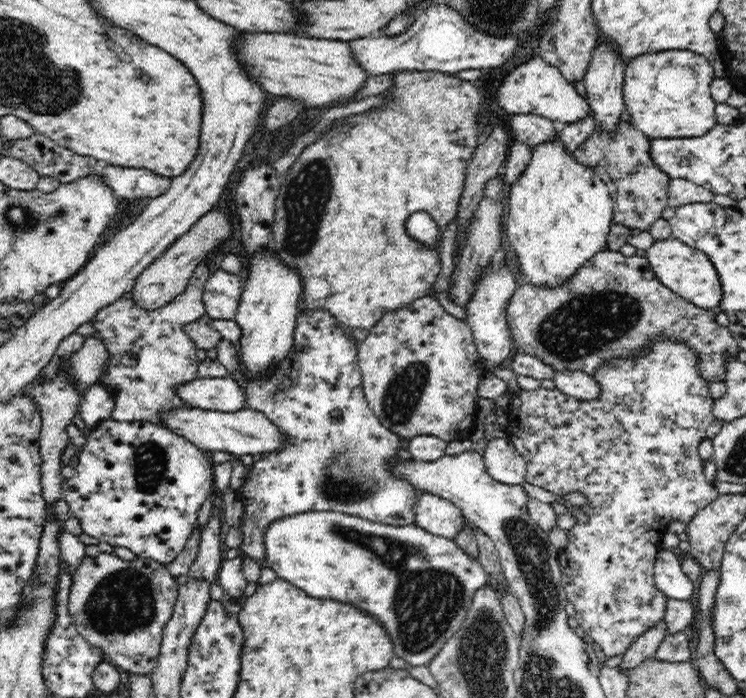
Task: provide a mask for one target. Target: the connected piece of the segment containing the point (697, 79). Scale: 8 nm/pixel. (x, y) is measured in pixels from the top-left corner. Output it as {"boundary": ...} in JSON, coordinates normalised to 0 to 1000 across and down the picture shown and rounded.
{"boundary":[[[891,72],[849,83],[838,92],[836,148],[847,179],[869,199],[938,198],[962,175],[953,119],[960,102],[949,85],[928,72]]]}

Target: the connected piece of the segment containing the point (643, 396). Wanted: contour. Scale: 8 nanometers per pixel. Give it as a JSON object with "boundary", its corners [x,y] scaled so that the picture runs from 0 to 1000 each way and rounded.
{"boundary":[[[887,484],[870,500],[865,503],[861,500],[850,513],[820,514],[812,523],[806,524],[796,536],[806,556],[806,566],[799,573],[777,573],[749,563],[744,554],[733,557],[727,553],[717,559],[696,556],[685,567],[680,589],[682,607],[677,619],[680,620],[680,629],[704,656],[706,665],[704,691],[728,699],[745,711],[759,711],[759,708],[777,705],[788,712],[790,726],[784,729],[767,729],[764,723],[760,725],[760,731],[772,739],[773,751],[763,759],[764,778],[755,789],[751,789],[748,807],[753,817],[752,834],[757,845],[759,860],[769,867],[772,874],[771,885],[775,888],[779,908],[788,911],[795,920],[803,923],[810,944],[835,938],[854,914],[858,914],[867,903],[885,894],[890,887],[894,854],[879,841],[877,814],[881,795],[885,785],[887,785],[885,769],[890,762],[894,762],[895,748],[898,745],[925,748],[925,744],[937,731],[941,731],[952,719],[960,716],[960,712],[965,711],[958,695],[946,688],[941,673],[945,659],[936,652],[934,642],[938,639],[938,633],[946,628],[948,613],[958,600],[956,595],[956,576],[958,573],[952,566],[950,547],[941,543],[934,521],[936,514],[933,514],[930,503],[920,493],[895,490]]]}

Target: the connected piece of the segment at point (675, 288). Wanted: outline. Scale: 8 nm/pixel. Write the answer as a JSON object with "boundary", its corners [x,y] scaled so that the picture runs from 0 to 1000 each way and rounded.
{"boundary":[[[903,340],[877,345],[865,360],[874,388],[893,413],[938,441],[961,444],[968,411],[962,388],[946,362]]]}

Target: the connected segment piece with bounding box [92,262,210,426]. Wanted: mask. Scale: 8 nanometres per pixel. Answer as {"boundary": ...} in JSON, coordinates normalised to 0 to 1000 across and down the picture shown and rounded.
{"boundary":[[[273,375],[259,390],[244,421],[209,444],[196,444],[178,428],[160,427],[135,441],[123,458],[147,513],[131,544],[149,553],[154,580],[149,599],[161,605],[198,603],[221,610],[221,593],[240,585],[260,585],[241,570],[237,556],[263,544],[267,517],[263,491],[249,480],[248,467],[275,450],[273,411],[282,387]]]}

